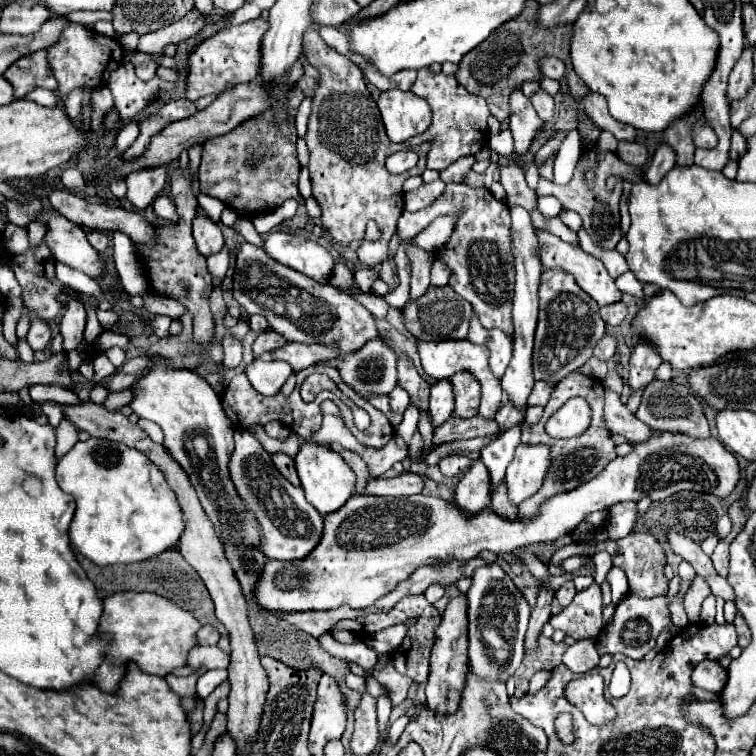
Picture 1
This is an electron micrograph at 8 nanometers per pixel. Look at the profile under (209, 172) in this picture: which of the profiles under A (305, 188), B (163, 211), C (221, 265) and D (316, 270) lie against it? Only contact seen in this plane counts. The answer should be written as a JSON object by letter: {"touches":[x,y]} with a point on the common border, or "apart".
{"A":{"touches":[297,185]},"B":"apart","C":"apart","D":{"touches":[290,230]}}

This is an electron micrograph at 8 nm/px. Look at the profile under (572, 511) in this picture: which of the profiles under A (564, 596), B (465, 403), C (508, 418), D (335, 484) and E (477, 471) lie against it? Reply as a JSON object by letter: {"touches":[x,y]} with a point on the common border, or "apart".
{"A":"apart","B":"apart","C":"apart","D":{"touches":[340,506]},"E":{"touches":[465,513]}}

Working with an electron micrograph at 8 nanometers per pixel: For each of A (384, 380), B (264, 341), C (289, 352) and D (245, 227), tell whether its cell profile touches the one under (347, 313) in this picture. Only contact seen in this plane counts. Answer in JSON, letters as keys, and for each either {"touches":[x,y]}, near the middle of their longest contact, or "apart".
{"A":{"touches":[360,348]},"B":{"touches":[279,333]},"C":{"touches":[313,343]},"D":{"touches":[251,242]}}

